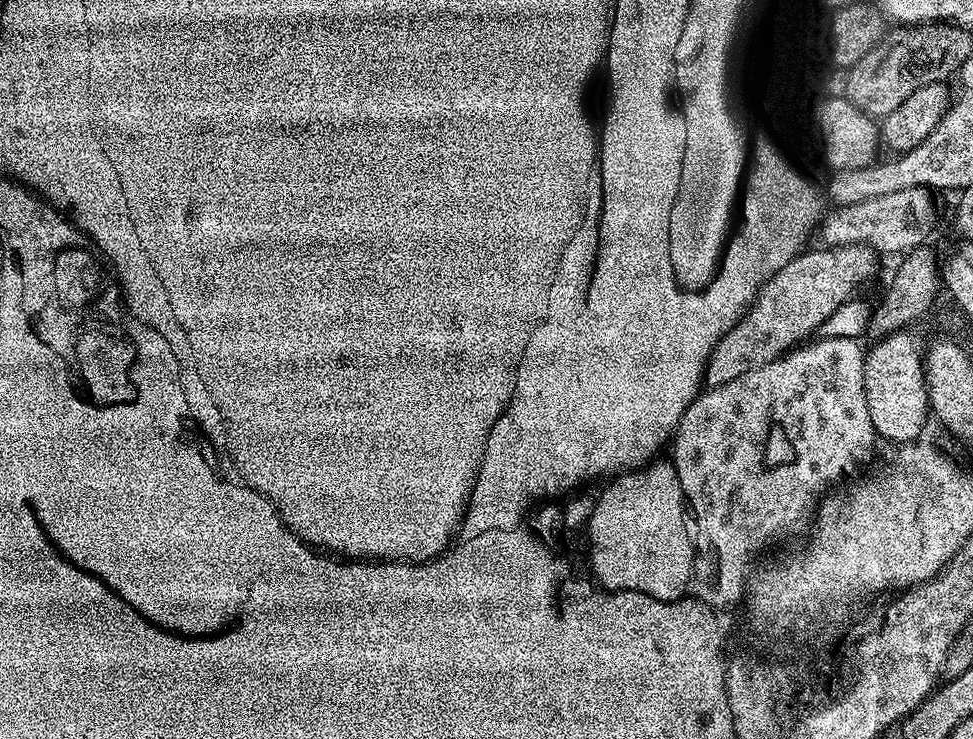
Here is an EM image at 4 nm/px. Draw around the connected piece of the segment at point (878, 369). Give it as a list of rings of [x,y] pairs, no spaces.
[[[897,330],[877,339],[864,358],[866,382],[866,406],[870,410],[870,422],[881,441],[893,440],[897,446],[911,445],[919,441],[924,423],[930,420],[928,389],[924,387],[924,361],[922,344],[911,336],[911,331]]]

